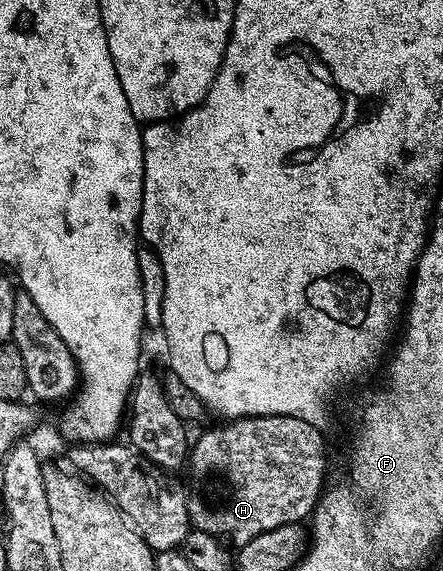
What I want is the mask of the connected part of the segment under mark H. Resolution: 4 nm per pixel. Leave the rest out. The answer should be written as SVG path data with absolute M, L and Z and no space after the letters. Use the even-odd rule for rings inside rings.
M249 415L247 419L233 419L223 425L225 427L210 428L197 443L195 440L186 460L188 516L193 528L210 533L221 543L238 549L246 545L246 541L254 541L258 533L307 520L326 487L324 474L328 471L328 451L324 448L325 432L310 425L310 421L285 415Z

